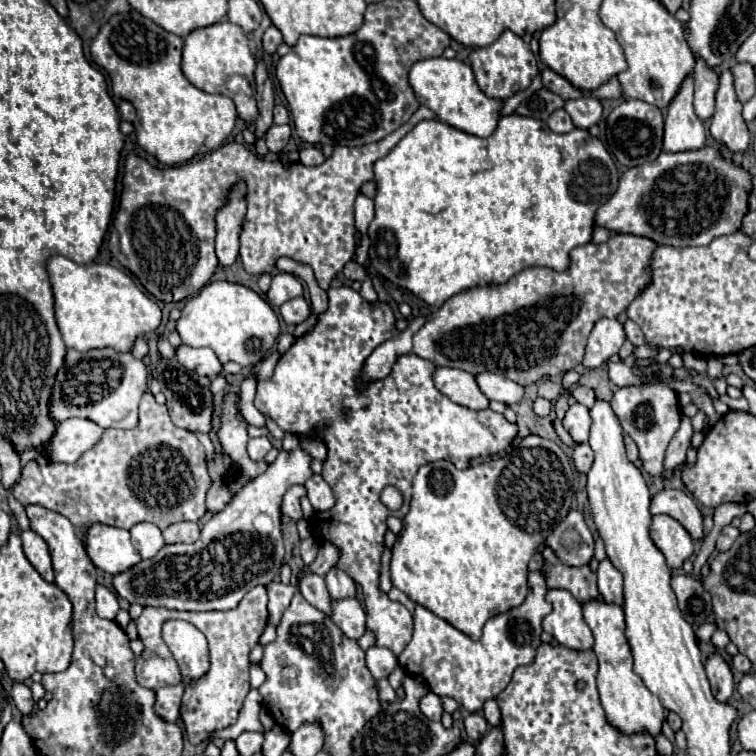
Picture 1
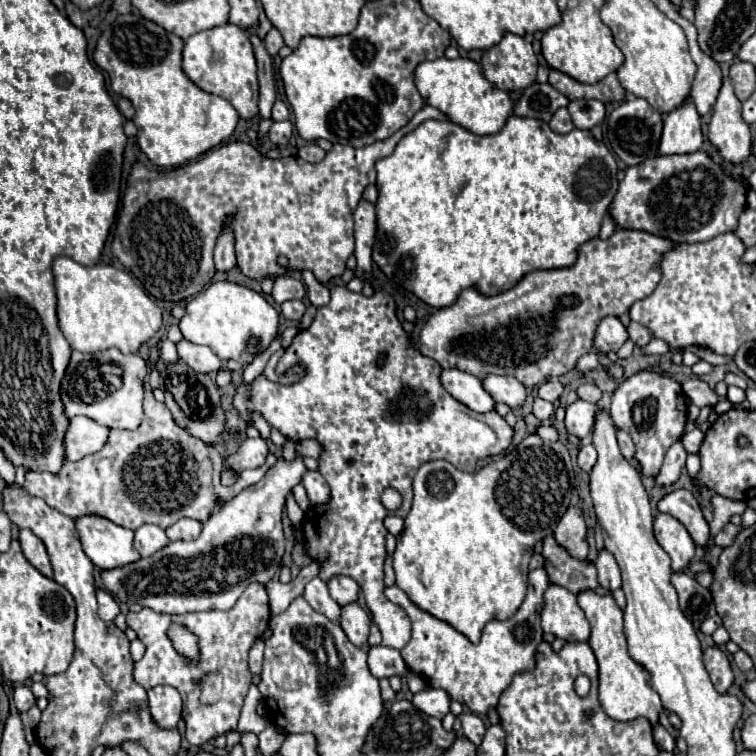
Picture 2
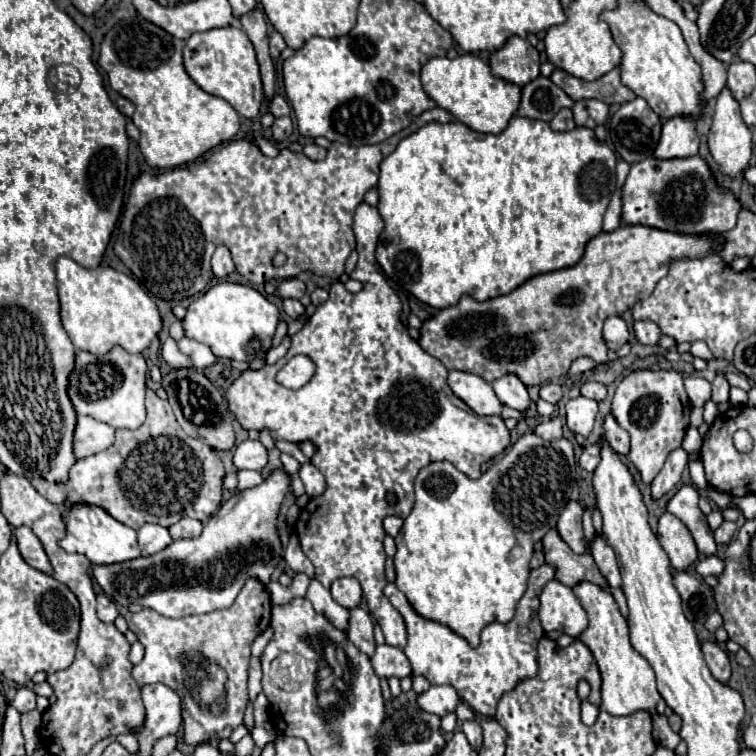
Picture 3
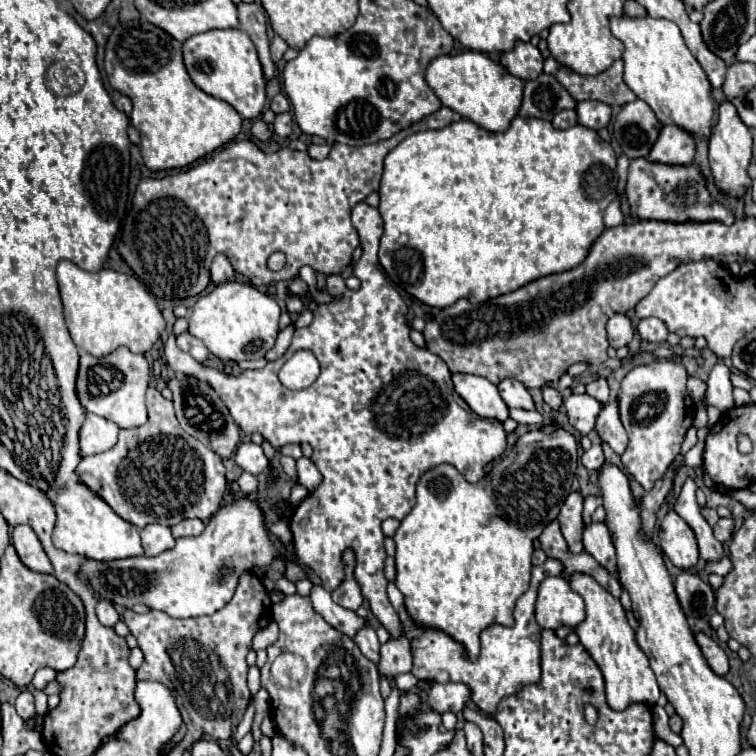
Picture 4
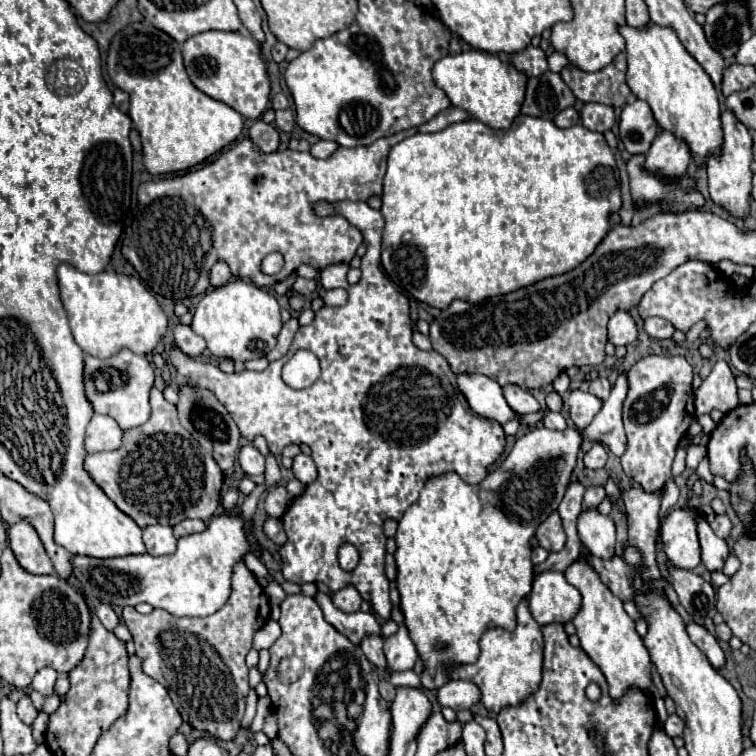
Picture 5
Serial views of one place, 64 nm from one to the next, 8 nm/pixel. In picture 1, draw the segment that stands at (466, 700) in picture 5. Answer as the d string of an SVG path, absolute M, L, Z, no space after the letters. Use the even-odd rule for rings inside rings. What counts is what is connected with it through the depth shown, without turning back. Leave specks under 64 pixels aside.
M428 692L428 694L420 700L420 710L422 710L422 714L424 714L428 720L438 722L440 716L442 716L442 704L440 704L440 698L438 698L434 692Z

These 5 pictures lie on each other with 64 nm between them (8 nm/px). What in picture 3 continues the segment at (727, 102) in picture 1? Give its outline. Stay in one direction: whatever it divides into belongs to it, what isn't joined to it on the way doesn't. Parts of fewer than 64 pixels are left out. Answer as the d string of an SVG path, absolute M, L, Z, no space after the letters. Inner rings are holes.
M724 88L716 100L708 146L724 174L738 176L750 162L752 134L744 124L740 106L728 88Z

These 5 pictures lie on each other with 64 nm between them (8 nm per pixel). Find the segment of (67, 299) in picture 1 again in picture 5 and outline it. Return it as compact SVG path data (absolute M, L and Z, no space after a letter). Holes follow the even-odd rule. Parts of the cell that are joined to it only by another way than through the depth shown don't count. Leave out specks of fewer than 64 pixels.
M60 264L58 284L72 336L86 354L108 358L122 348L130 348L134 354L150 354L166 332L166 314L154 294L134 276L116 274L114 270L86 274L70 264Z

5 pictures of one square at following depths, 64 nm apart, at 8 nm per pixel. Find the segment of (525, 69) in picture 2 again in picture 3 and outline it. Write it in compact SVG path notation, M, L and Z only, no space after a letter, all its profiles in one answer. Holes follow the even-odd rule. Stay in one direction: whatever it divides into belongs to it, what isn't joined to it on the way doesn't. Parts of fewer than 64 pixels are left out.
M510 36L502 48L492 52L488 64L494 76L522 88L538 78L540 54L524 38Z

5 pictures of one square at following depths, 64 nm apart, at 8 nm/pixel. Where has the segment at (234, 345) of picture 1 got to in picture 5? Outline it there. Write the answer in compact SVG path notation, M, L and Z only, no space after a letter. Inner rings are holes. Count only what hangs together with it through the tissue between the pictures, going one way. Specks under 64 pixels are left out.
M230 280L228 284L208 292L192 316L192 330L202 336L208 344L208 350L218 358L232 358L234 362L246 362L266 356L274 346L278 332L282 328L280 306L274 296L260 290L254 284L242 280Z

